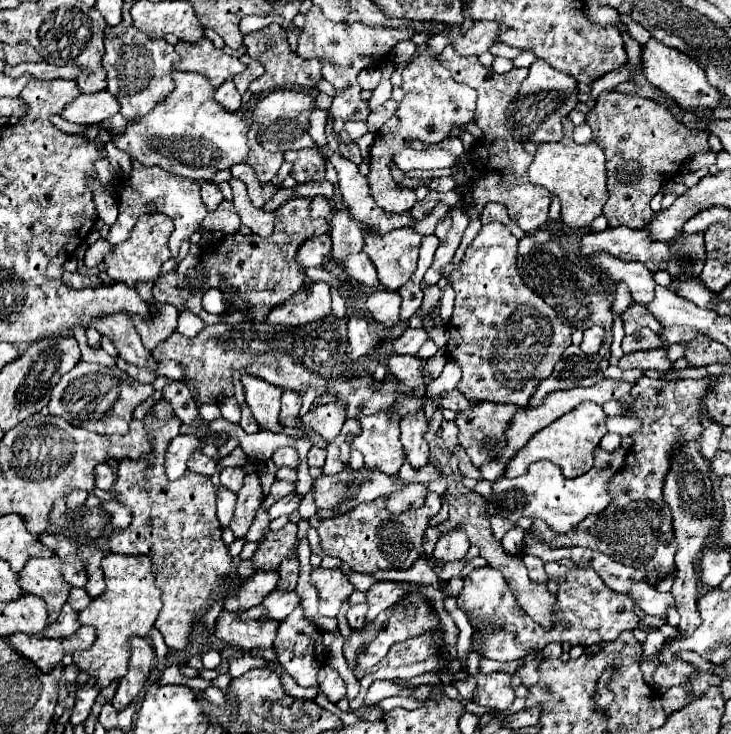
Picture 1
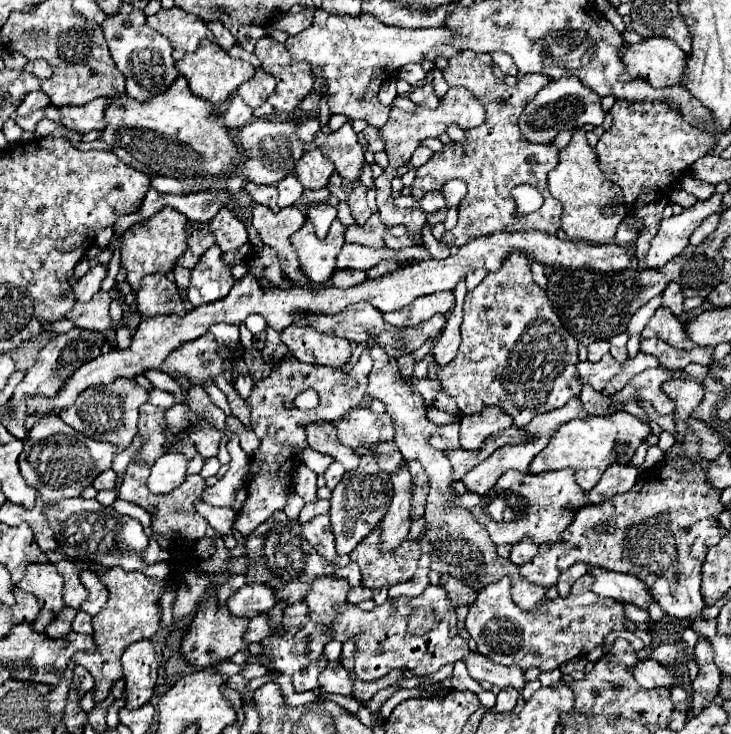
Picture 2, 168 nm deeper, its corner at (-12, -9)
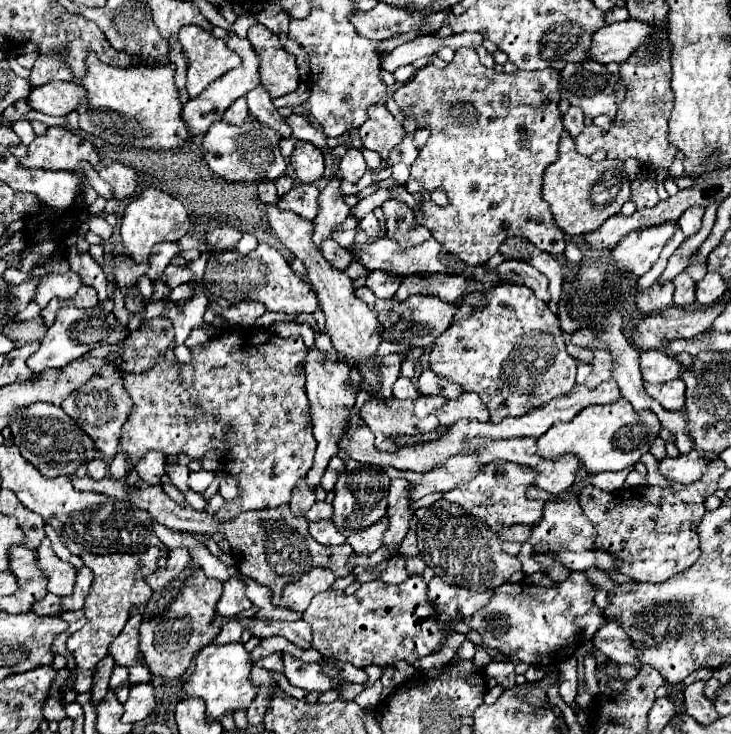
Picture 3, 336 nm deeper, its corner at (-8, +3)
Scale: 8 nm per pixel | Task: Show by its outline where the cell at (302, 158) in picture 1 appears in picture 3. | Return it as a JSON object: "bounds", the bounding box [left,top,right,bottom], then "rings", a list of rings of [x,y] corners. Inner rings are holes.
{"bounds":[290,142,324,182],"rings":[[[296,142],[294,152],[290,156],[290,164],[302,182],[316,182],[322,178],[324,156],[322,150],[316,148],[314,144]]]}

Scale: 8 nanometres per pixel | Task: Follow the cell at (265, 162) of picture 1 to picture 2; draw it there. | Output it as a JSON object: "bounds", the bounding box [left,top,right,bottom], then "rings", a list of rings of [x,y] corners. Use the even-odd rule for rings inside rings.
{"bounds":[244,180,280,212],"rings":[[[244,180],[244,190],[250,194],[250,198],[258,204],[264,204],[272,208],[274,212],[280,210],[276,200],[278,200],[278,188],[276,186],[266,186],[266,184],[252,184],[250,180]]]}

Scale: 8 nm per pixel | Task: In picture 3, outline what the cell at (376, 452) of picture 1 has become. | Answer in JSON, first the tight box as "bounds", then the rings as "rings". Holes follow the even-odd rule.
{"bounds":[346,516,388,556],"rings":[[[384,516],[374,526],[348,536],[346,544],[352,546],[356,556],[370,556],[372,552],[376,552],[382,546],[382,534],[384,534],[386,528],[388,528],[388,516]]]}

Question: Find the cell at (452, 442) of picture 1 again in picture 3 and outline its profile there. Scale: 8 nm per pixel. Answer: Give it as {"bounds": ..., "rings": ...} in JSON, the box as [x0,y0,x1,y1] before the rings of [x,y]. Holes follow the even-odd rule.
{"bounds":[414,394,444,418],"rings":[[[420,394],[414,400],[414,412],[416,412],[418,418],[424,418],[428,414],[434,414],[442,404],[444,404],[442,396],[424,396],[424,394]]]}

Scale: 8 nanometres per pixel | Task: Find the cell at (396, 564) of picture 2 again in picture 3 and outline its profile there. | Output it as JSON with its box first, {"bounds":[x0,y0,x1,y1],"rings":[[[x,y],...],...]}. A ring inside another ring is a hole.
{"bounds":[380,556,408,584],"rings":[[[396,556],[396,558],[390,558],[388,562],[388,568],[382,572],[380,580],[386,582],[386,584],[400,584],[404,580],[408,580],[408,572],[406,572],[406,566],[404,566],[404,558]]]}

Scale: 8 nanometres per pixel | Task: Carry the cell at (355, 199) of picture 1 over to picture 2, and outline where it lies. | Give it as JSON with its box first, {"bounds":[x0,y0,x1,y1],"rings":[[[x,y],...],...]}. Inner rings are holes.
{"bounds":[314,122,364,184],"rings":[[[346,122],[334,134],[320,134],[318,132],[314,142],[324,152],[324,156],[334,162],[336,172],[344,180],[348,180],[352,184],[360,182],[362,166],[364,166],[364,152],[362,152],[362,148],[358,144],[356,132],[352,130],[350,122]]]}

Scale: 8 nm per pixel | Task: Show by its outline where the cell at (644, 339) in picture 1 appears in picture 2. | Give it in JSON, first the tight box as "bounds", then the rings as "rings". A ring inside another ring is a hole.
{"bounds":[640,338,712,370],"rings":[[[644,338],[640,342],[640,352],[652,354],[658,358],[658,362],[670,370],[682,370],[690,362],[700,362],[704,366],[710,364],[712,358],[712,348],[694,348],[694,350],[678,350],[672,348],[670,344],[664,344],[662,340],[648,340]]]}

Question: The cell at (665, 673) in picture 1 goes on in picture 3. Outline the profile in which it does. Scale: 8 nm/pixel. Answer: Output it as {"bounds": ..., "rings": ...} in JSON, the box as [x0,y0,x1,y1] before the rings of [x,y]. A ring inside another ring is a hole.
{"bounds":[592,622,642,668],"rings":[[[606,622],[592,638],[594,646],[608,656],[608,660],[616,664],[632,664],[636,668],[642,668],[642,662],[638,660],[638,650],[632,646],[626,632],[616,622]]]}

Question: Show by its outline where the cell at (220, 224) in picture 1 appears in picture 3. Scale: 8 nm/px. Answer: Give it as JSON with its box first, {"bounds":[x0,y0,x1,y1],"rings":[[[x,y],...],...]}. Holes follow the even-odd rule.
{"bounds":[148,242,180,280],"rings":[[[164,242],[164,244],[156,244],[156,248],[152,248],[152,256],[150,256],[150,270],[148,270],[148,278],[156,280],[160,274],[164,274],[164,268],[170,264],[172,258],[176,258],[180,254],[178,244],[172,242]]]}

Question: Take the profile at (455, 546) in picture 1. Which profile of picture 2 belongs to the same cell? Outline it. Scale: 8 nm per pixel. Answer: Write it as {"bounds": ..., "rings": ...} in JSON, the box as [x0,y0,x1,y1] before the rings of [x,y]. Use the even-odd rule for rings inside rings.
{"bounds":[440,574,476,608],"rings":[[[444,574],[444,576],[440,578],[440,586],[446,588],[448,598],[452,600],[452,606],[454,606],[454,608],[456,608],[458,604],[468,604],[468,606],[470,606],[470,604],[476,600],[474,588],[470,588],[468,584],[464,584],[464,580],[456,580],[454,576]]]}

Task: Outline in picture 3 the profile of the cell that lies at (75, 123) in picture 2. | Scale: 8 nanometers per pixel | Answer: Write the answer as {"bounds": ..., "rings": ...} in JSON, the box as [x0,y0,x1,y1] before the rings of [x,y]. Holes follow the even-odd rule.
{"bounds":[26,82,84,116],"rings":[[[48,82],[40,88],[30,88],[26,102],[36,112],[66,116],[78,108],[84,96],[84,88],[78,82]]]}

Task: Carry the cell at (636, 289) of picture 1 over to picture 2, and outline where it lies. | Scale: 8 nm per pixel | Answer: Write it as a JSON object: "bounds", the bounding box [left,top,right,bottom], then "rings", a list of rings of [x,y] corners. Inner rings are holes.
{"bounds":[662,284,684,316],"rings":[[[668,284],[666,290],[662,292],[662,308],[668,308],[674,316],[682,316],[684,314],[684,308],[682,308],[682,300],[684,300],[684,294],[680,290],[678,284]]]}

